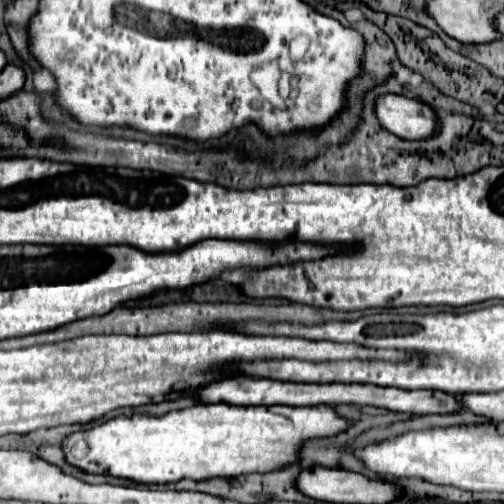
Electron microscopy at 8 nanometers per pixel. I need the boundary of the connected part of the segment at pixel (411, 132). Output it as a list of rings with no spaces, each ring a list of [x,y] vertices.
[[[392,93],[376,99],[374,113],[378,123],[400,139],[424,139],[424,135],[432,135],[432,123],[436,121],[436,115],[428,105]]]

